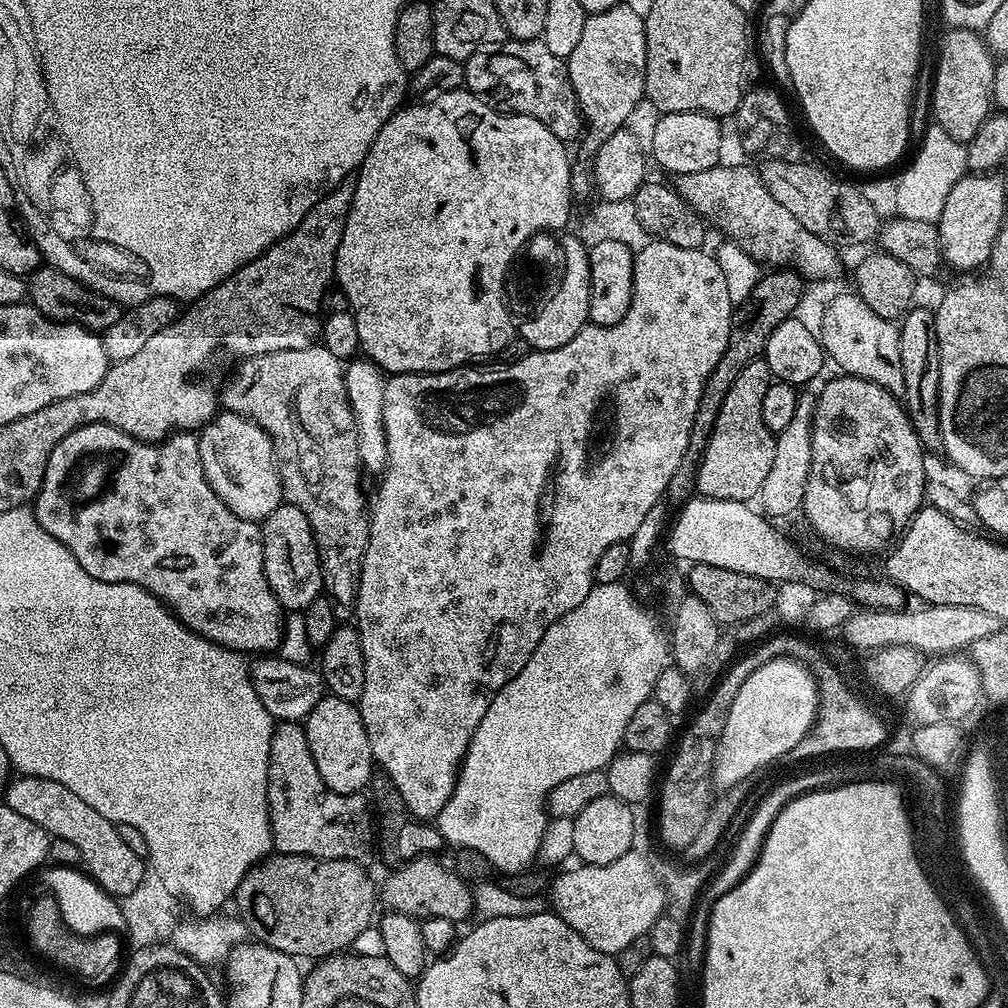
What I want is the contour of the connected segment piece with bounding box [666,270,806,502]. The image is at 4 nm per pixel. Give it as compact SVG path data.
M772 270L761 275L760 281L754 286L754 290L744 303L739 305L732 313L732 325L730 326L730 342L726 342L726 350L722 350L722 358L718 358L718 366L710 374L706 386L702 390L702 398L698 402L698 414L694 414L694 426L690 430L690 442L678 470L674 470L674 478L670 478L670 486L666 493L667 499L675 502L683 502L692 499L696 492L696 470L704 448L708 444L710 434L716 425L716 419L720 413L722 402L726 402L726 394L730 394L730 386L734 386L734 378L750 366L750 362L761 359L764 355L764 347L774 334L774 330L793 315L792 312L800 304L800 295L804 292L806 281L795 270Z

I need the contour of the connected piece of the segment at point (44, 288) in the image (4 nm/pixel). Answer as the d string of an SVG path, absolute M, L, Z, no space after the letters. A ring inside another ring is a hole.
M41 266L27 277L27 299L32 307L51 320L60 320L63 324L81 324L89 332L102 334L114 322L118 322L122 305L107 291L93 288L91 283L75 280L71 271L51 266Z

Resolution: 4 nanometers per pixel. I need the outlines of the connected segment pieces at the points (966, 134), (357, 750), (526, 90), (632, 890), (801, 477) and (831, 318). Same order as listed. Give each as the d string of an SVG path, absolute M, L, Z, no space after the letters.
M952 28L949 33L940 48L940 61L936 64L936 81L932 84L932 112L936 115L935 127L946 130L950 138L967 145L968 141L974 138L974 134L978 134L978 126L982 126L982 122L993 111L992 87L997 61L993 53L989 52L981 33L971 32L965 28Z
M325 694L302 723L310 754L314 754L314 766L318 766L318 774L322 774L322 782L338 794L354 796L363 793L363 788L372 780L374 761L359 707L340 697Z
M540 40L508 42L503 45L502 50L493 51L491 56L492 64L484 68L484 80L480 80L476 73L475 63L464 64L464 84L467 91L483 94L485 97L496 95L497 105L507 106L512 110L523 109L530 118L545 124L550 134L554 134L559 140L571 142L576 135L576 139L581 135L582 117L580 109L576 107L576 96L572 92L565 61L559 60L557 56L550 56Z
M633 850L609 864L585 864L564 872L552 884L550 904L556 915L561 916L570 927L594 950L602 950L606 955L615 957L616 953L626 950L630 942L647 936L658 917L665 915L664 887L659 884L649 857L639 856Z
M801 391L798 395L798 407L794 409L794 419L788 423L786 430L775 433L774 463L770 465L770 474L762 482L758 504L769 517L792 516L804 506L806 478L810 474L810 438L812 437L812 419L816 409L816 396Z
M854 292L834 297L826 308L826 320L822 321L819 335L822 337L825 355L840 366L845 375L861 377L882 386L895 397L905 390L905 379L900 360L899 327L891 320L875 314L860 296Z

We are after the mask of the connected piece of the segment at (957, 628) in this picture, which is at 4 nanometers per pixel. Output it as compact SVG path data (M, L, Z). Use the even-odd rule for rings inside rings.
M934 604L931 606L909 607L907 610L882 612L879 610L856 610L845 622L842 635L852 648L889 648L890 646L910 646L921 654L950 654L962 647L971 646L977 640L992 636L1001 631L1002 621L986 610L974 606L954 606L953 604Z

